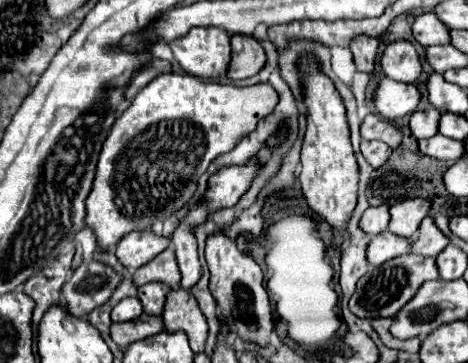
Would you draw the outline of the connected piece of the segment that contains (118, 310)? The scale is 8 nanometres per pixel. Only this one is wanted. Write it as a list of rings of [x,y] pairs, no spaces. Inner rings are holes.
[[[128,297],[122,299],[114,309],[112,309],[112,321],[114,323],[124,323],[124,321],[132,321],[136,317],[140,317],[144,313],[142,303],[138,297]]]

